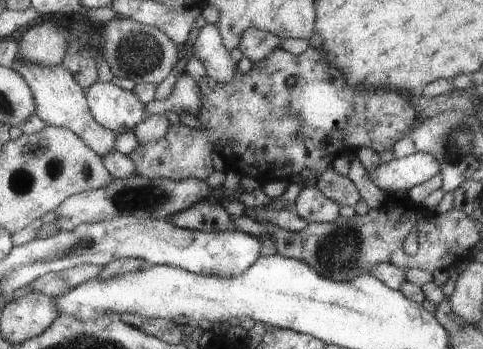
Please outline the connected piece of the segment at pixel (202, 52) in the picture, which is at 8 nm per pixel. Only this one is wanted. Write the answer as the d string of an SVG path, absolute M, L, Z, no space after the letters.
M206 24L200 29L192 51L203 63L207 76L215 81L233 79L237 64L231 59L230 51L223 45L223 38L215 24Z

